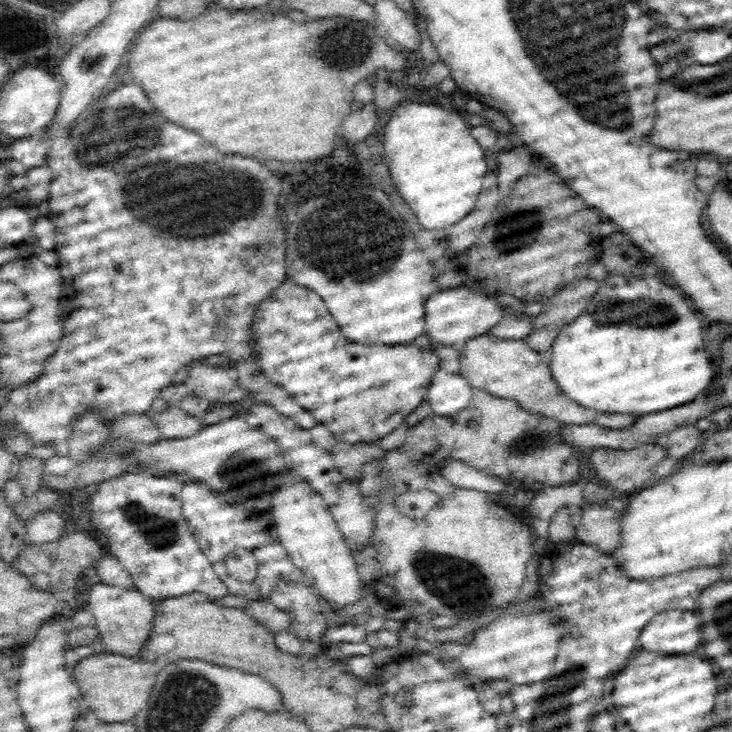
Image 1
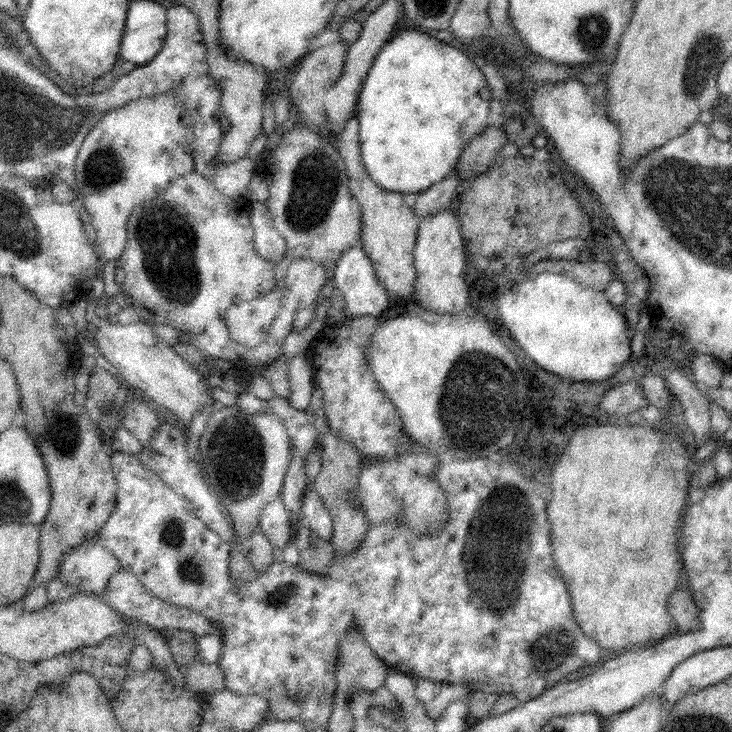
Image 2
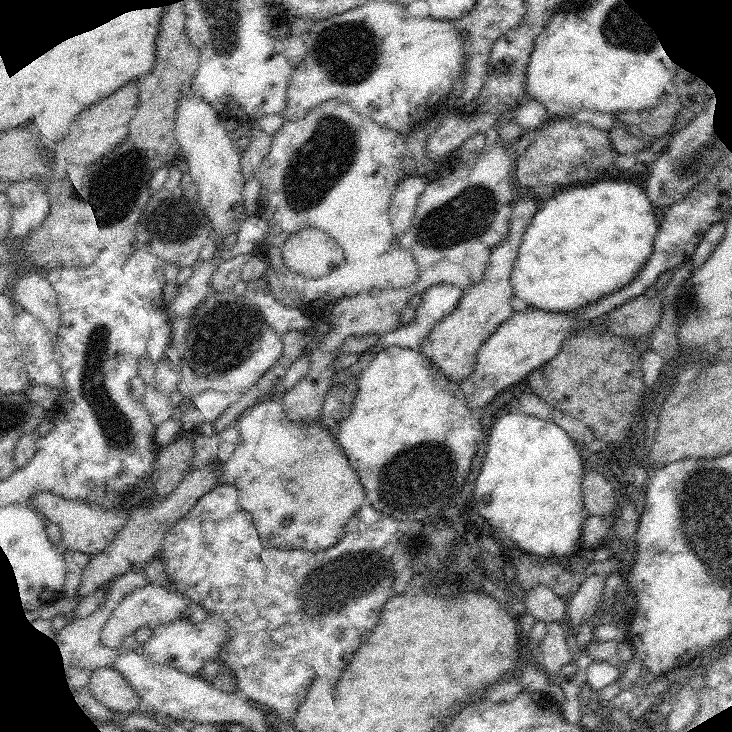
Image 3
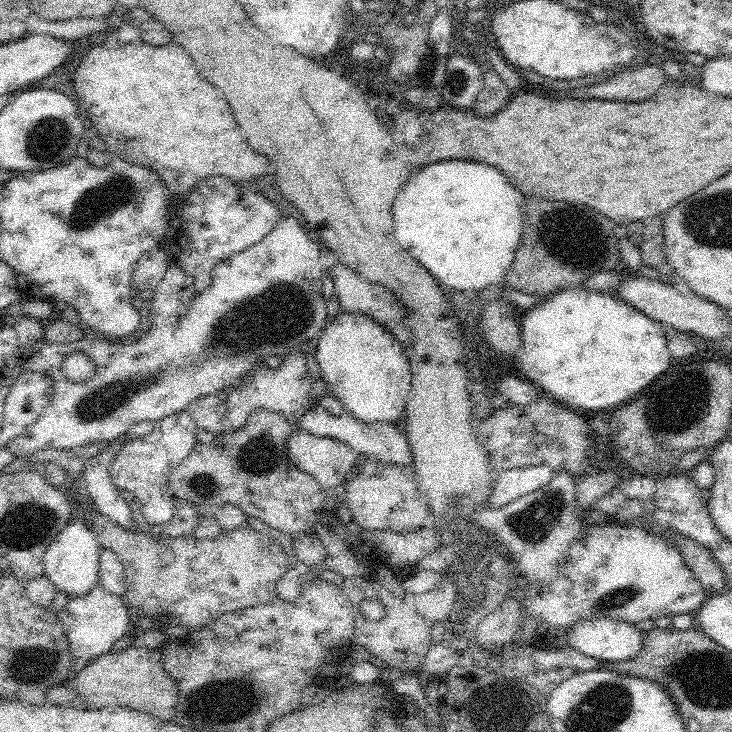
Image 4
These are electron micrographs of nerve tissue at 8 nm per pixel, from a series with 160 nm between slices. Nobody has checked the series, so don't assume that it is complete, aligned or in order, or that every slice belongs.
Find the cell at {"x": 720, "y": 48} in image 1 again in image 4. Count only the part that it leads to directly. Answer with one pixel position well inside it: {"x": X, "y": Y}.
{"x": 731, "y": 78}

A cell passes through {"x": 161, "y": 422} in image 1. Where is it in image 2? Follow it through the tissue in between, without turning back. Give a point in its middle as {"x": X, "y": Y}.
{"x": 275, "y": 519}

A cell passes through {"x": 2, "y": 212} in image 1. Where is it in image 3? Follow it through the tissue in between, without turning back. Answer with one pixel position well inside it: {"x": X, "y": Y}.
{"x": 184, "y": 645}

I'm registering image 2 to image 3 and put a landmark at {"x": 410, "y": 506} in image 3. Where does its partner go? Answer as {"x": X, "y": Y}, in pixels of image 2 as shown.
{"x": 484, "y": 425}

